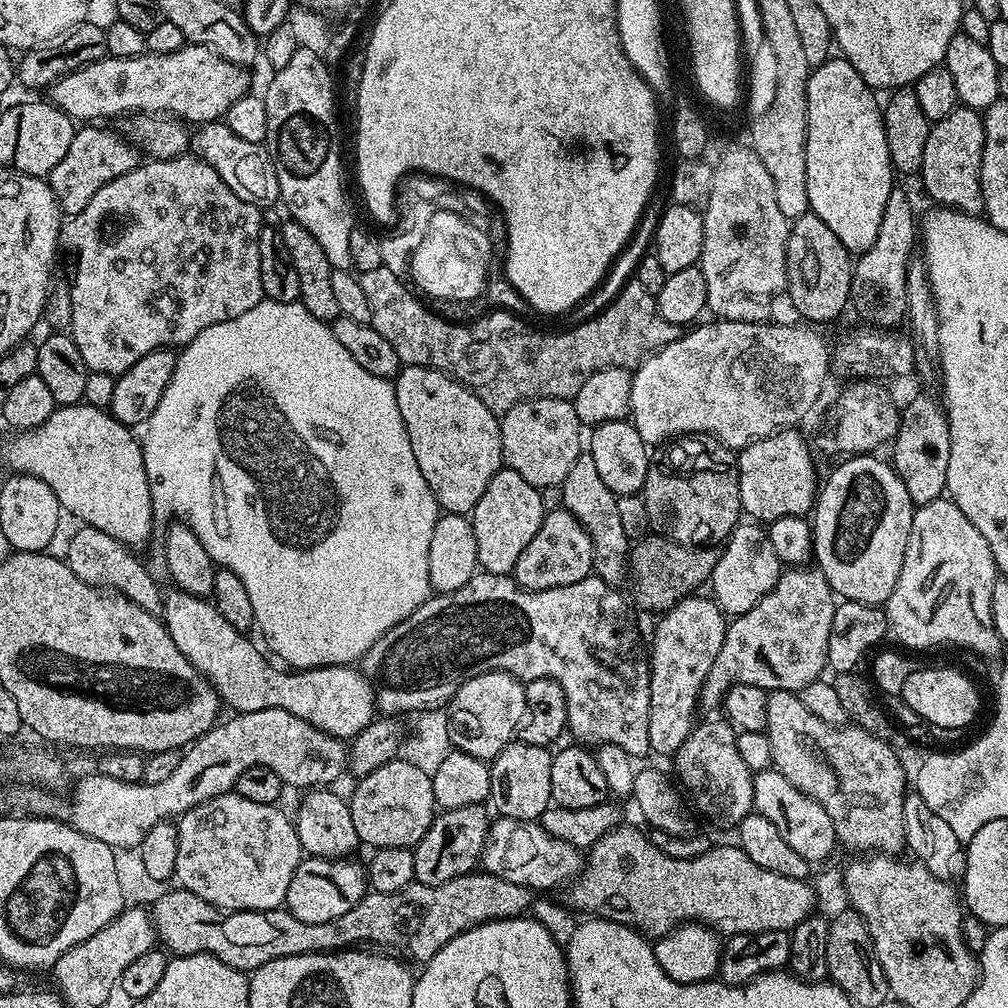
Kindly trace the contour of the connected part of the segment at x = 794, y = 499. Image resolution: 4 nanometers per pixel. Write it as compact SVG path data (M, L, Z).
M785 430L776 432L753 444L747 444L738 452L740 470L740 507L748 512L753 521L771 522L787 516L808 516L813 511L818 495L818 479L816 480L816 464L812 461L812 452L808 444L799 436L799 431Z

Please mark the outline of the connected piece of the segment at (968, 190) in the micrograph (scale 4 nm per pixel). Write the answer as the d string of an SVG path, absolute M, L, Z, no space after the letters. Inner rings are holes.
M957 106L946 118L929 127L926 151L918 173L924 179L927 194L937 205L979 215L984 209L981 198L980 167L984 149L984 118L975 108Z

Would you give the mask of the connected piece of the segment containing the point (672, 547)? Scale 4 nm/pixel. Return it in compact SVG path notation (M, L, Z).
M648 534L631 545L627 575L632 580L635 607L644 612L663 614L685 596L695 593L709 583L716 565L717 549L712 546L679 544L659 534Z

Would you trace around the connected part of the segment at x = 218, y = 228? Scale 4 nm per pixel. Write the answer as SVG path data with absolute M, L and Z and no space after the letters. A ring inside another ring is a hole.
M195 154L175 156L172 160L153 160L141 163L134 170L114 178L114 182L106 182L94 198L90 198L86 210L82 214L65 219L60 226L60 248L68 255L72 263L72 278L70 278L70 335L78 353L82 356L82 362L89 372L101 372L118 377L138 358L150 354L159 348L169 346L183 346L188 344L202 330L214 326L218 322L226 322L230 318L238 318L238 314L246 314L246 310L254 310L260 301L265 299L262 290L262 269L258 267L258 238L260 237L261 209L250 202L242 202L222 178L218 178L218 170L210 166L204 160L199 160Z

